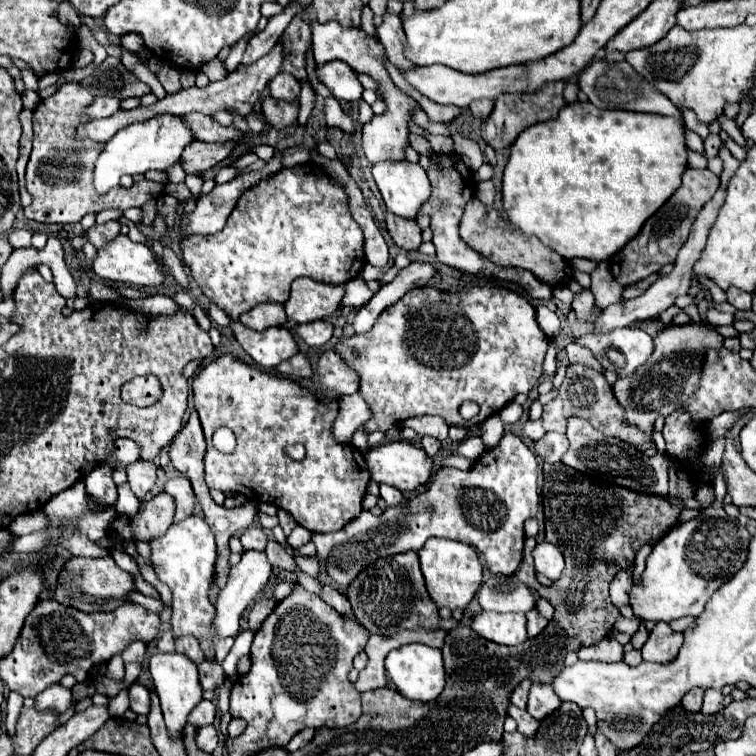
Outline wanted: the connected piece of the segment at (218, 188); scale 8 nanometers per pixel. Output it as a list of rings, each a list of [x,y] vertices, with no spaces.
[[[260,171],[242,173],[232,181],[216,185],[210,193],[199,197],[195,210],[189,214],[188,222],[181,229],[183,237],[188,237],[192,234],[210,235],[221,231],[243,191],[257,184],[261,179]]]

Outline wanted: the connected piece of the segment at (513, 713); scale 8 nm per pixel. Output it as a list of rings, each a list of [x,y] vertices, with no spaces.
[[[509,705],[509,717],[513,717],[519,725],[519,733],[523,733],[525,737],[535,737],[537,729],[539,729],[539,721],[533,719],[527,711],[517,709],[515,705]]]

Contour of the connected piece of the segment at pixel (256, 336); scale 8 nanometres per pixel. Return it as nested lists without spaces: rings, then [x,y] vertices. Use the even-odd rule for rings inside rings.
[[[233,321],[231,325],[237,341],[241,347],[253,357],[255,363],[263,367],[277,367],[287,357],[293,357],[299,349],[289,329],[285,327],[271,327],[265,331],[253,331],[241,325],[239,321]]]

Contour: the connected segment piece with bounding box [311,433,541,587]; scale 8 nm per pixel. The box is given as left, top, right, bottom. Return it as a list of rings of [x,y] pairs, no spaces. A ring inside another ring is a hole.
[[[505,433],[505,437],[495,449],[489,449],[485,451],[485,455],[479,457],[479,469],[459,471],[453,467],[443,467],[423,493],[409,499],[407,507],[389,507],[387,511],[383,511],[381,517],[371,515],[369,511],[361,511],[361,515],[355,521],[349,521],[339,533],[313,533],[311,541],[317,547],[317,559],[325,565],[327,575],[343,587],[347,587],[357,577],[357,573],[365,569],[365,565],[369,565],[371,561],[395,553],[405,553],[409,549],[419,551],[423,543],[431,537],[453,539],[473,545],[479,553],[485,555],[487,567],[493,575],[513,575],[523,561],[523,523],[529,517],[537,515],[540,505],[537,478],[536,456],[519,437]]]

